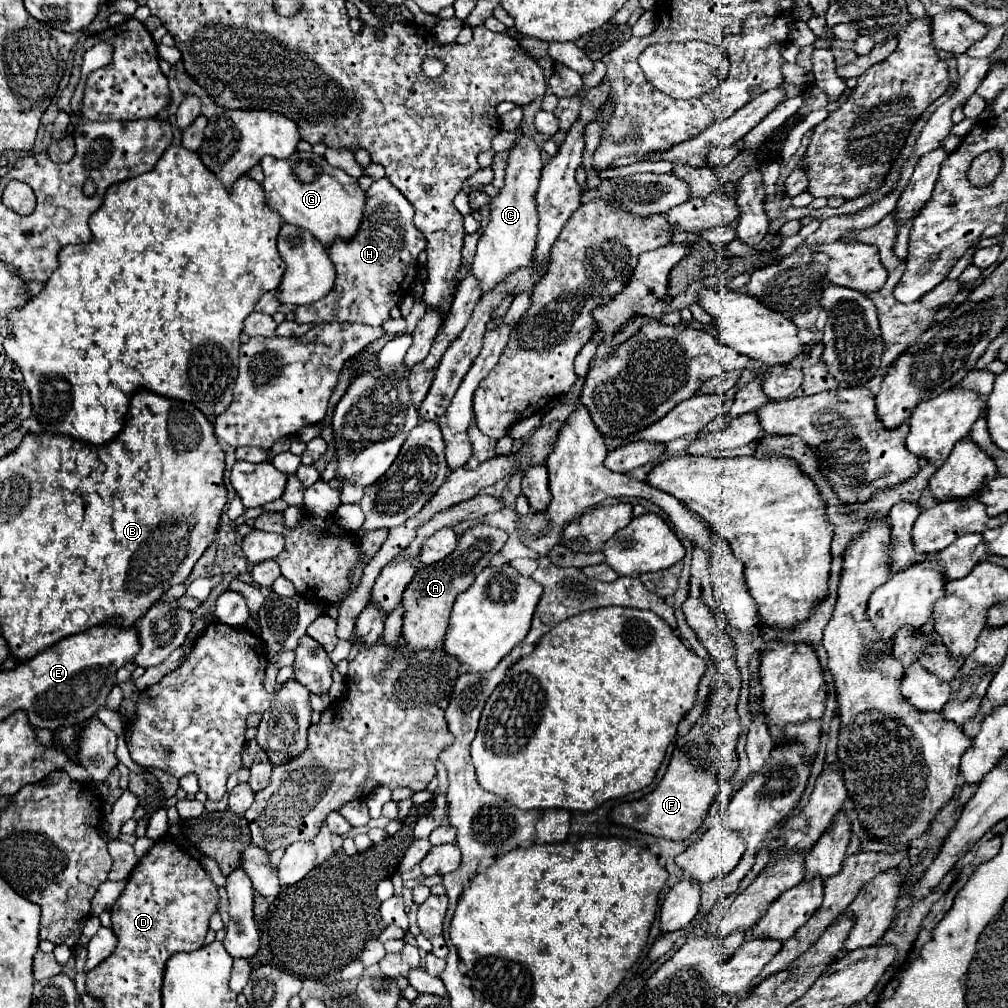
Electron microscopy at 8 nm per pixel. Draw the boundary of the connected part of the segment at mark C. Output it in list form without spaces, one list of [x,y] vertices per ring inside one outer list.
[[[520,132],[514,140],[514,146],[508,156],[504,186],[492,196],[490,208],[490,222],[484,228],[478,250],[472,262],[472,274],[480,278],[482,292],[492,290],[498,282],[502,282],[508,274],[526,266],[532,258],[538,234],[538,210],[536,210],[536,190],[542,176],[542,150],[538,148],[536,140],[524,132]]]

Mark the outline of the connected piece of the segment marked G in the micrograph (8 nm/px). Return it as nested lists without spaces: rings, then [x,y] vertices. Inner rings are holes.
[[[294,152],[290,158],[286,160],[278,160],[272,156],[264,156],[262,158],[262,170],[264,170],[264,182],[262,188],[266,192],[266,206],[274,212],[278,212],[282,216],[282,220],[286,224],[298,226],[302,230],[308,230],[324,248],[332,246],[334,240],[352,240],[360,228],[362,216],[364,216],[364,206],[366,206],[366,192],[360,188],[358,180],[348,176],[344,170],[334,168],[326,162],[324,156],[316,156],[314,152]],[[298,164],[304,164],[308,176],[298,176],[298,172],[294,170]]]

